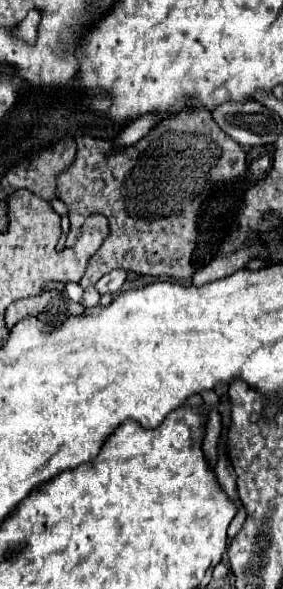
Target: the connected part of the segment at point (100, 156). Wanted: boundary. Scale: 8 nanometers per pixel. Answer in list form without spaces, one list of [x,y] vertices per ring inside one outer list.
[[[189,108],[189,112],[181,112],[175,118],[159,122],[147,136],[127,148],[103,152],[103,144],[113,144],[113,140],[93,138],[89,134],[75,134],[75,142],[77,156],[73,164],[63,174],[59,174],[55,188],[59,200],[63,200],[69,210],[71,228],[67,234],[67,246],[73,246],[79,240],[81,226],[85,218],[91,216],[91,212],[103,214],[109,220],[109,236],[91,256],[79,286],[93,286],[101,276],[115,268],[131,270],[141,276],[171,276],[177,280],[191,278],[191,254],[197,238],[197,214],[201,210],[201,202],[213,192],[217,184],[245,176],[247,162],[241,146],[225,136],[225,132],[221,132],[221,128],[211,118],[211,112],[205,112],[203,108]]]

